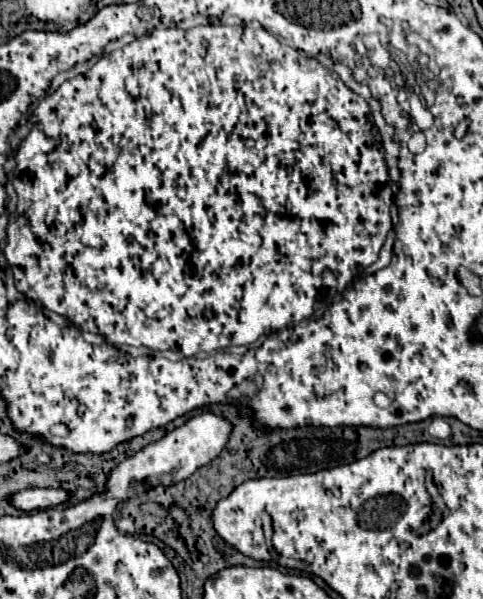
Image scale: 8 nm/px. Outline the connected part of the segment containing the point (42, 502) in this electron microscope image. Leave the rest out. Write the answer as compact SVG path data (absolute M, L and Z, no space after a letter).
M31 488L13 496L13 504L19 510L41 510L55 508L69 500L69 492L63 488Z

